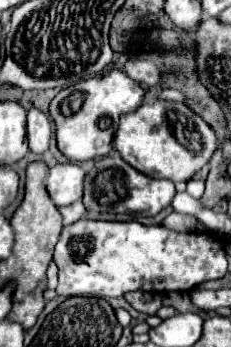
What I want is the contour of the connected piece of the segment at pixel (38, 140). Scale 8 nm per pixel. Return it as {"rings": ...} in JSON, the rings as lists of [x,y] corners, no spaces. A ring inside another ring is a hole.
{"rings":[[[38,108],[28,110],[28,144],[30,150],[36,154],[42,154],[50,146],[50,136],[52,136],[52,122],[50,116]]]}

